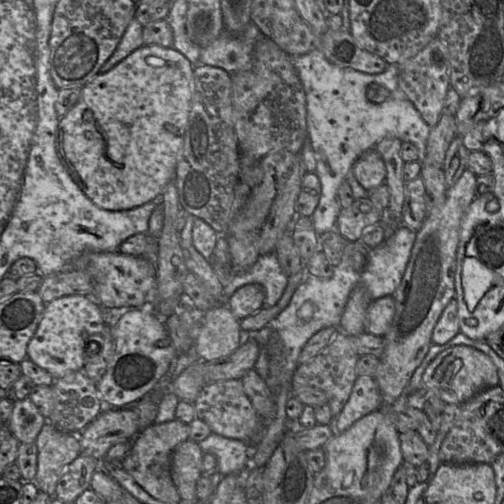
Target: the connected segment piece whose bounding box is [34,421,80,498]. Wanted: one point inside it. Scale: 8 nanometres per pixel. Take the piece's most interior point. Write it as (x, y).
(56, 450)

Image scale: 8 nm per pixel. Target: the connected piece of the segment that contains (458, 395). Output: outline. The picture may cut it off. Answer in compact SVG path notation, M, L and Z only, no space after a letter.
M466 345L450 347L439 353L426 367L420 388L407 395L407 404L421 409L429 395L435 395L446 404L460 405L480 391L499 385L497 367L485 353Z

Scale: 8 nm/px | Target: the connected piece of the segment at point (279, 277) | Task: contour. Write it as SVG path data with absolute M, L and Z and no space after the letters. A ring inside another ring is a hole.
M267 253L258 258L248 270L236 272L231 282L225 286L225 299L245 284L256 283L265 290L264 307L273 307L282 297L288 276L282 270L276 254Z

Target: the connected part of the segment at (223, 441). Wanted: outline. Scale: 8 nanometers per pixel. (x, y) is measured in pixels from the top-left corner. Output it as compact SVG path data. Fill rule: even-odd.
M212 433L198 443L203 453L213 454L218 472L211 477L214 494L223 476L247 470L250 464L249 443Z

